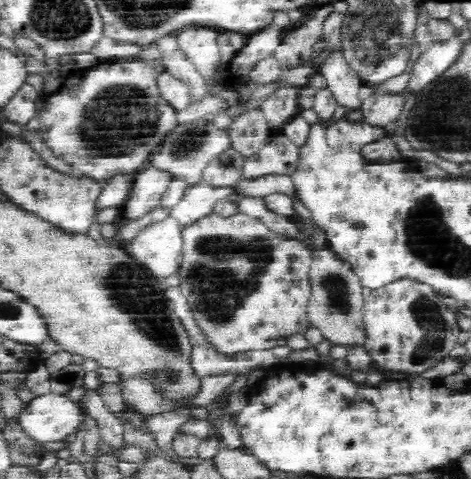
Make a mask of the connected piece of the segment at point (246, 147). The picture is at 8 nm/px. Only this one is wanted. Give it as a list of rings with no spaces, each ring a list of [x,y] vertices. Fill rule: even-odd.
[[[261,109],[234,118],[228,129],[230,146],[245,160],[256,154],[274,133]]]

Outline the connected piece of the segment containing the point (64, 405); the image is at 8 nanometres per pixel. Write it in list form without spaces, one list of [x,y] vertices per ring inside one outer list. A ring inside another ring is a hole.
[[[54,393],[35,396],[24,406],[18,419],[30,437],[48,444],[66,440],[80,432],[86,422],[85,410],[67,394]]]

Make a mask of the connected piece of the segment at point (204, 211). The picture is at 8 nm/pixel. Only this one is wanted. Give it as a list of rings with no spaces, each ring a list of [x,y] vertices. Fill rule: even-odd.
[[[201,181],[192,186],[186,196],[169,210],[169,216],[177,220],[180,228],[184,230],[190,224],[208,216],[215,200],[233,198],[234,202],[238,202],[242,197],[244,194],[241,185],[214,188]]]

